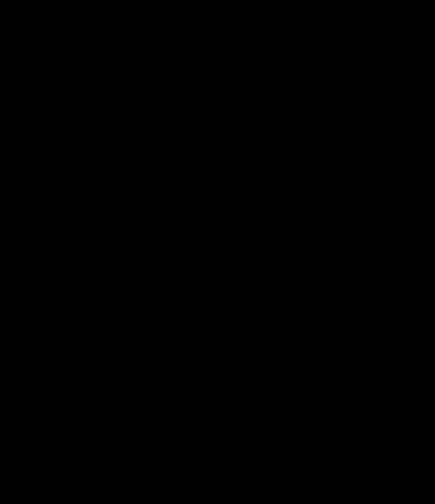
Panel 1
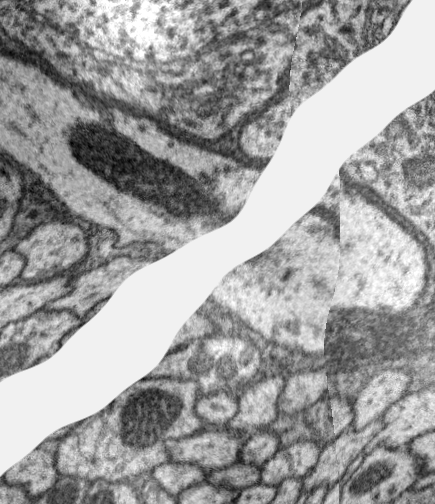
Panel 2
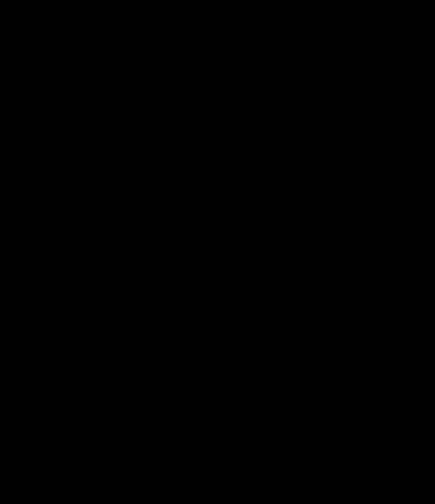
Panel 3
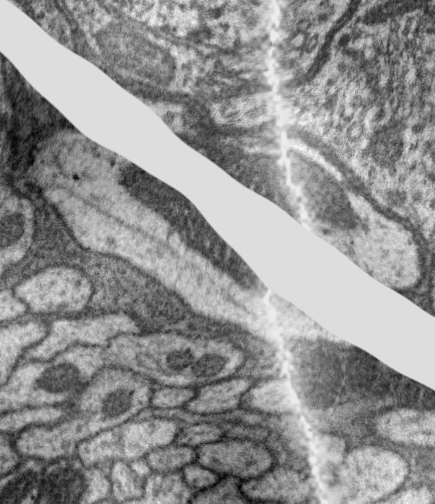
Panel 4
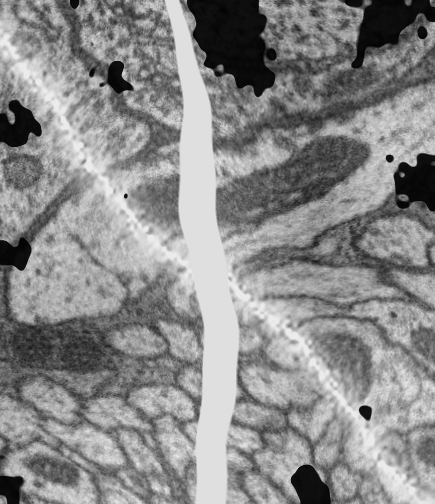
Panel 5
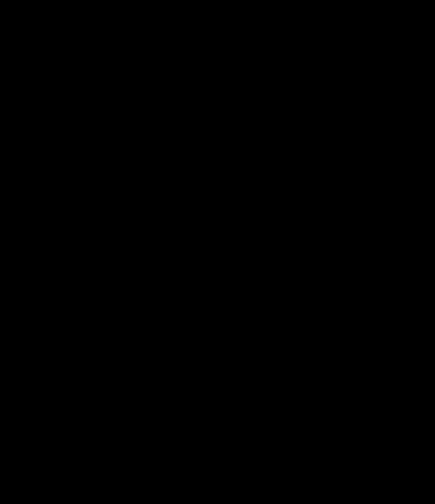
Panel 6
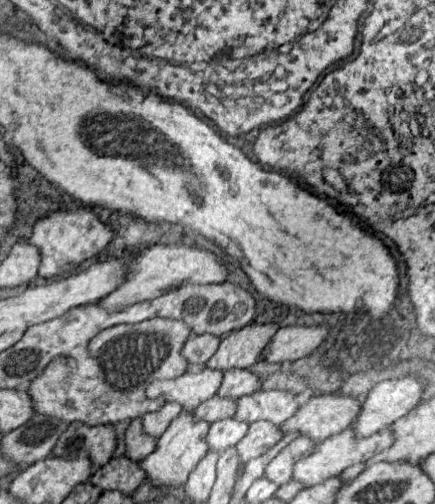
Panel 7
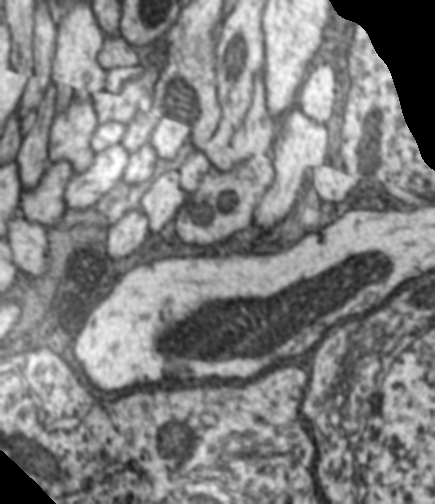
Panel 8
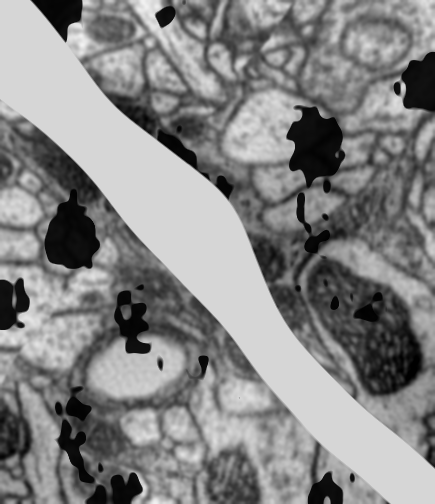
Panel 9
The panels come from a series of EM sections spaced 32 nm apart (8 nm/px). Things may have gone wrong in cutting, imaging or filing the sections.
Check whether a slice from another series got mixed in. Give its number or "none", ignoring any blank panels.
9

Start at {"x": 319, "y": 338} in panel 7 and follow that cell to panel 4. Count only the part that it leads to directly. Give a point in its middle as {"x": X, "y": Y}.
{"x": 275, "y": 397}

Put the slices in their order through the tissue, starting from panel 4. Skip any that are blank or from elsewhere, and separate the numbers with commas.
4, 8, 5, 2, 7

